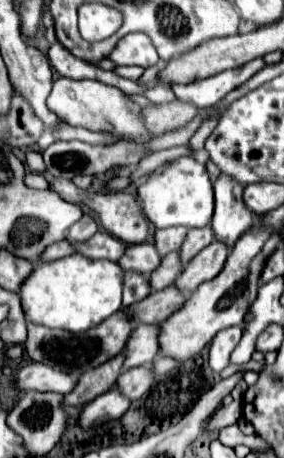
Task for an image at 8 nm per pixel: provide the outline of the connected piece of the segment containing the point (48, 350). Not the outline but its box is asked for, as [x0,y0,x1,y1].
[25,311,133,377]

